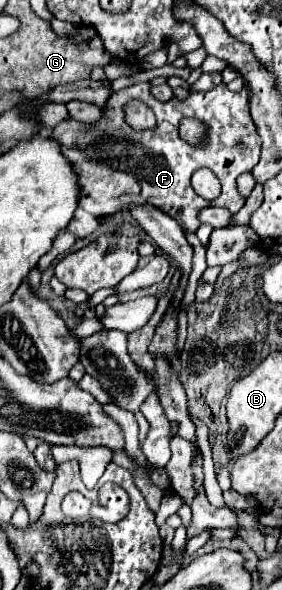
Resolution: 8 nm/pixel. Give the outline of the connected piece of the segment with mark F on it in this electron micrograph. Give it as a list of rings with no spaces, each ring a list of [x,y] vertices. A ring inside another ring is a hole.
[[[138,82],[114,92],[112,98],[108,98],[98,124],[84,124],[66,118],[52,130],[52,138],[62,146],[64,158],[74,166],[80,180],[78,208],[70,220],[70,226],[66,226],[66,230],[78,238],[90,236],[104,216],[114,216],[132,204],[150,204],[160,208],[166,214],[172,214],[184,232],[196,232],[200,228],[198,210],[206,206],[222,206],[234,210],[236,214],[244,206],[246,198],[240,196],[236,178],[242,172],[250,172],[260,160],[260,136],[250,118],[248,92],[230,92],[226,84],[220,84],[210,92],[190,92],[184,102],[178,98],[160,102],[152,98],[148,82]],[[134,98],[146,102],[158,118],[158,126],[152,134],[150,130],[134,132],[124,122],[122,106]],[[186,116],[194,116],[208,124],[210,138],[204,148],[192,148],[178,136],[178,124]],[[198,168],[210,168],[216,176],[220,176],[220,198],[204,200],[194,192],[190,178]]]

